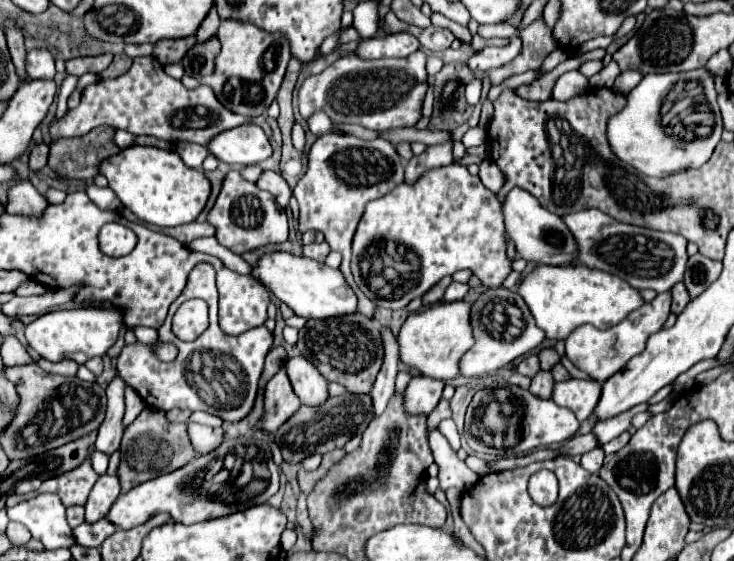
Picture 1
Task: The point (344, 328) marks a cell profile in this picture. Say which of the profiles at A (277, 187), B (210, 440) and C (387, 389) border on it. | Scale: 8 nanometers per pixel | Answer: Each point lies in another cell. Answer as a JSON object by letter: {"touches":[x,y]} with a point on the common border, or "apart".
{"A":"apart","B":"apart","C":{"touches":[382,360]}}

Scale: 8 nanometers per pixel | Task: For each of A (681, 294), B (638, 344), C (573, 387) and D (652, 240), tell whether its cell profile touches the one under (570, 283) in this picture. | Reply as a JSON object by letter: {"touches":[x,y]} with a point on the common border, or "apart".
{"A":"apart","B":{"touches":[602,328]},"C":"apart","D":{"touches":[608,273]}}

